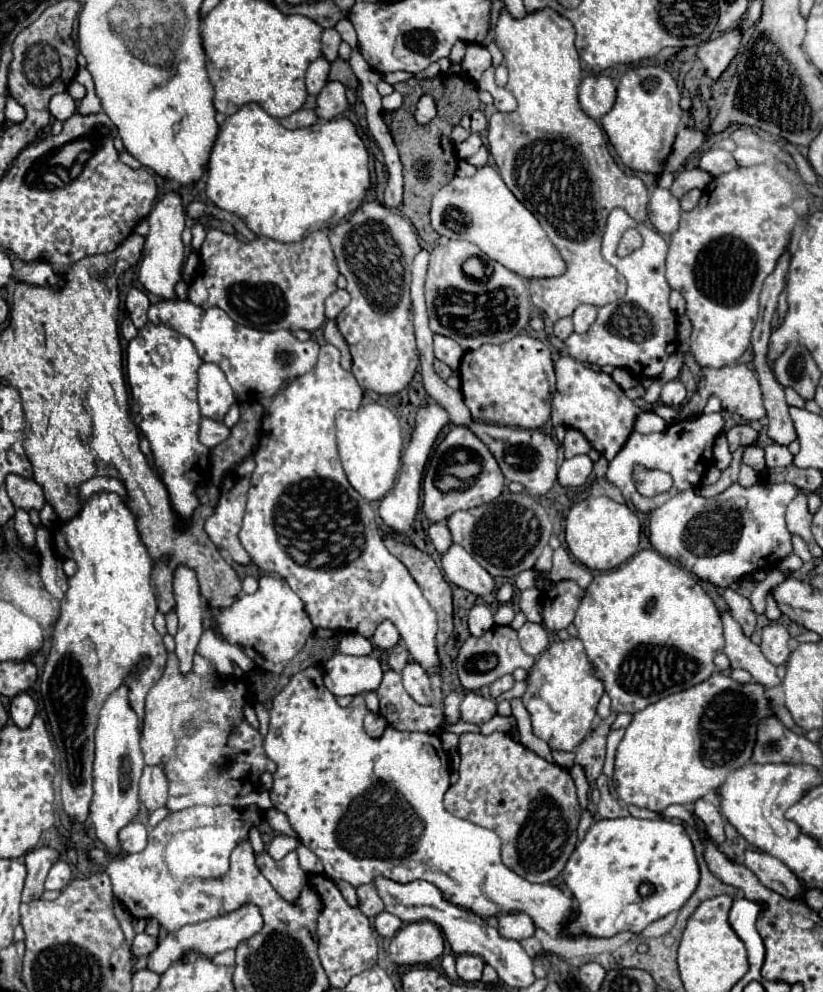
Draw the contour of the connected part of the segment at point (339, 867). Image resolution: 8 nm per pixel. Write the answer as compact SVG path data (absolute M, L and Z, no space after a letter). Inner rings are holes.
M306 668L304 672L294 674L290 678L290 684L282 692L278 692L274 696L272 706L270 706L270 726L268 726L268 734L264 738L264 750L266 750L268 758L274 760L276 766L278 766L278 770L274 772L274 786L272 786L270 798L272 798L274 808L288 816L288 822L294 828L294 832L298 834L300 842L322 860L324 874L330 876L332 880L344 880L344 882L352 884L354 888L358 888L362 884L370 884L370 880L374 880L374 872L382 872L382 876L390 876L390 880L392 880L394 878L394 868L396 866L404 866L404 868L410 870L410 878L394 878L394 880L398 880L402 884L406 880L432 882L432 884L436 884L442 890L446 900L450 900L450 902L454 902L454 904L458 904L458 906L462 906L466 910L472 910L474 914L484 916L484 918L506 914L506 912L526 912L534 920L534 924L538 928L546 930L554 938L562 938L562 928L566 926L568 920L574 918L572 900L566 898L562 894L562 890L552 886L552 884L532 884L526 878L522 878L516 872L512 872L500 860L500 838L498 838L498 834L494 830L480 828L480 826L476 826L476 824L472 824L468 820L456 818L444 808L442 796L444 796L444 792L450 786L450 772L448 772L450 762L448 762L448 754L442 748L442 742L438 742L438 736L436 734L426 734L426 732L400 732L400 730L392 728L392 726L388 726L380 738L370 738L364 732L364 726L362 726L362 720L364 720L366 712L368 712L368 708L366 708L366 702L364 702L362 694L354 696L354 700L346 708L342 708L336 702L336 696L324 686L324 674L322 674L320 668ZM368 790L370 790L370 798L362 798Z

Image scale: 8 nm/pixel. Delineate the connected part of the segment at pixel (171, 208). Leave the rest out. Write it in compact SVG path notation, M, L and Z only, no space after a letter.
M166 192L152 208L152 212L146 216L148 224L150 224L150 232L146 238L146 246L144 246L144 254L142 254L142 262L140 262L140 272L138 278L142 282L142 286L156 294L162 296L166 300L172 300L174 294L174 286L180 280L180 270L184 264L184 244L182 244L182 230L185 228L185 207L182 206L182 198L178 192Z

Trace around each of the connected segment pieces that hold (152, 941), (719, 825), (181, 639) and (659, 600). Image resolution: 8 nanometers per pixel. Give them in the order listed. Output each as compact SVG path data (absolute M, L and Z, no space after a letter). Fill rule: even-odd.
M136 934L134 936L134 942L132 942L132 948L130 948L130 952L132 952L132 956L144 956L144 954L150 954L150 952L154 952L154 948L158 946L158 940L154 938L154 936L148 936L148 934Z
M698 800L694 804L694 816L702 820L702 824L706 826L706 832L708 836L716 842L716 844L722 844L724 842L724 818L718 810L718 806L710 804L710 802L704 802L704 800Z
M184 564L176 566L172 584L174 584L174 598L176 598L176 614L178 614L178 632L174 636L176 656L180 660L182 672L190 672L192 656L204 632L202 626L204 600L200 594L196 572L192 568Z
M652 548L640 550L628 564L618 566L616 570L596 574L576 610L574 626L578 628L588 658L596 664L596 674L606 686L606 694L610 696L616 714L640 712L664 696L708 680L716 670L714 656L724 648L722 620L712 598L690 572Z

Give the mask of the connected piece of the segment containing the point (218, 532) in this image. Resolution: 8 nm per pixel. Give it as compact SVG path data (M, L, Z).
M246 458L234 472L230 472L222 484L222 496L218 500L216 512L206 520L204 530L208 534L208 538L218 546L218 548L226 548L230 552L230 556L234 558L234 562L238 564L250 564L250 556L246 554L246 550L242 548L240 540L238 540L238 532L242 526L242 518L244 518L244 508L246 508L246 496L248 496L248 488L250 488L250 476L254 472L254 460Z

